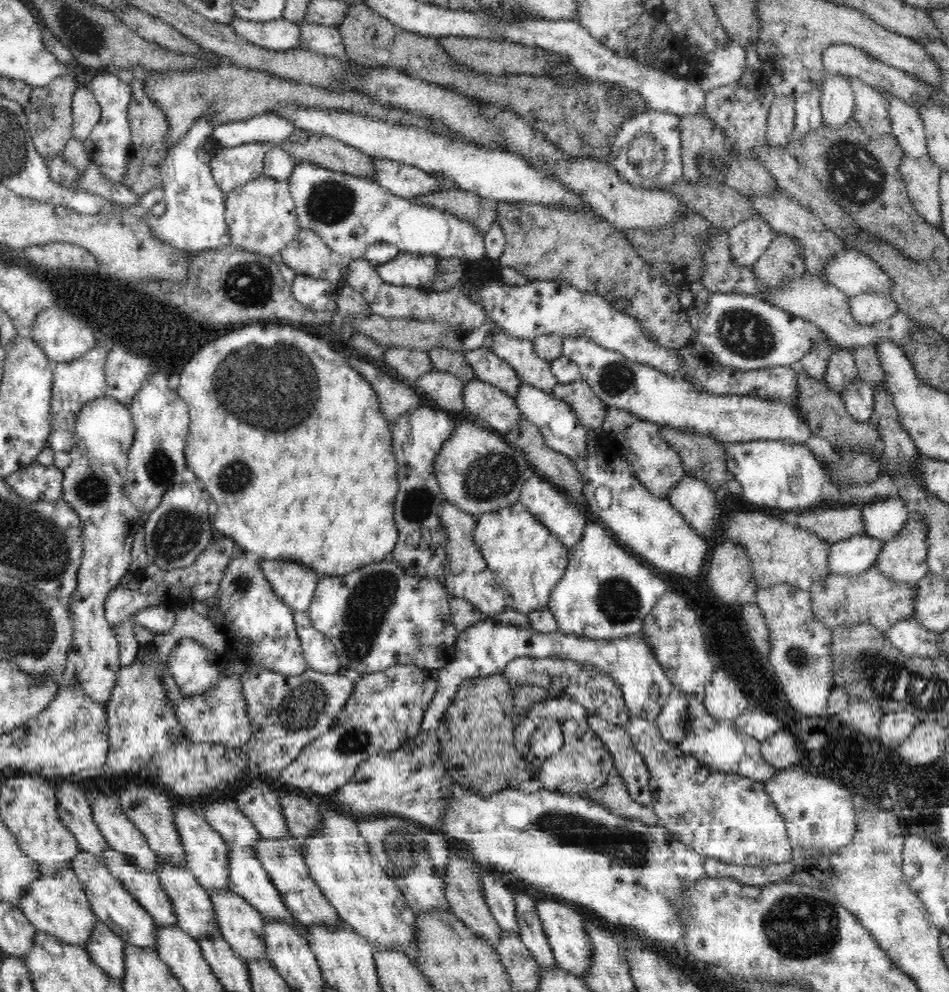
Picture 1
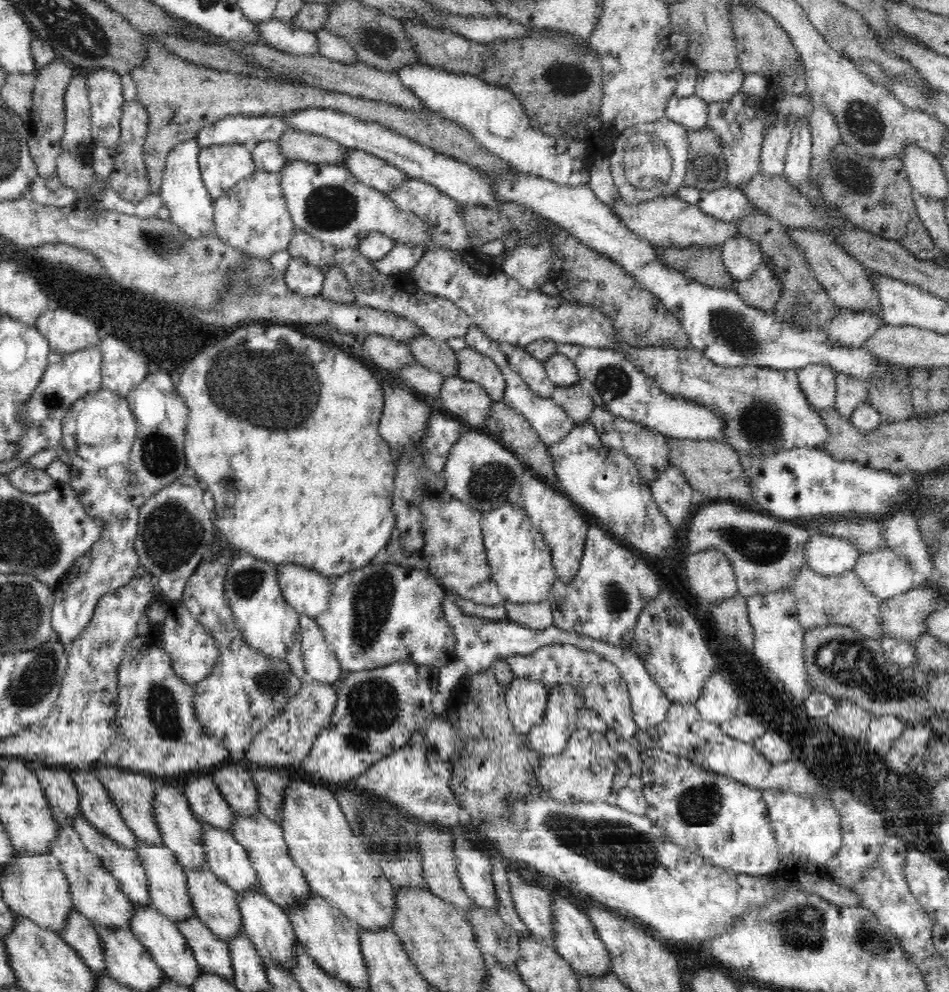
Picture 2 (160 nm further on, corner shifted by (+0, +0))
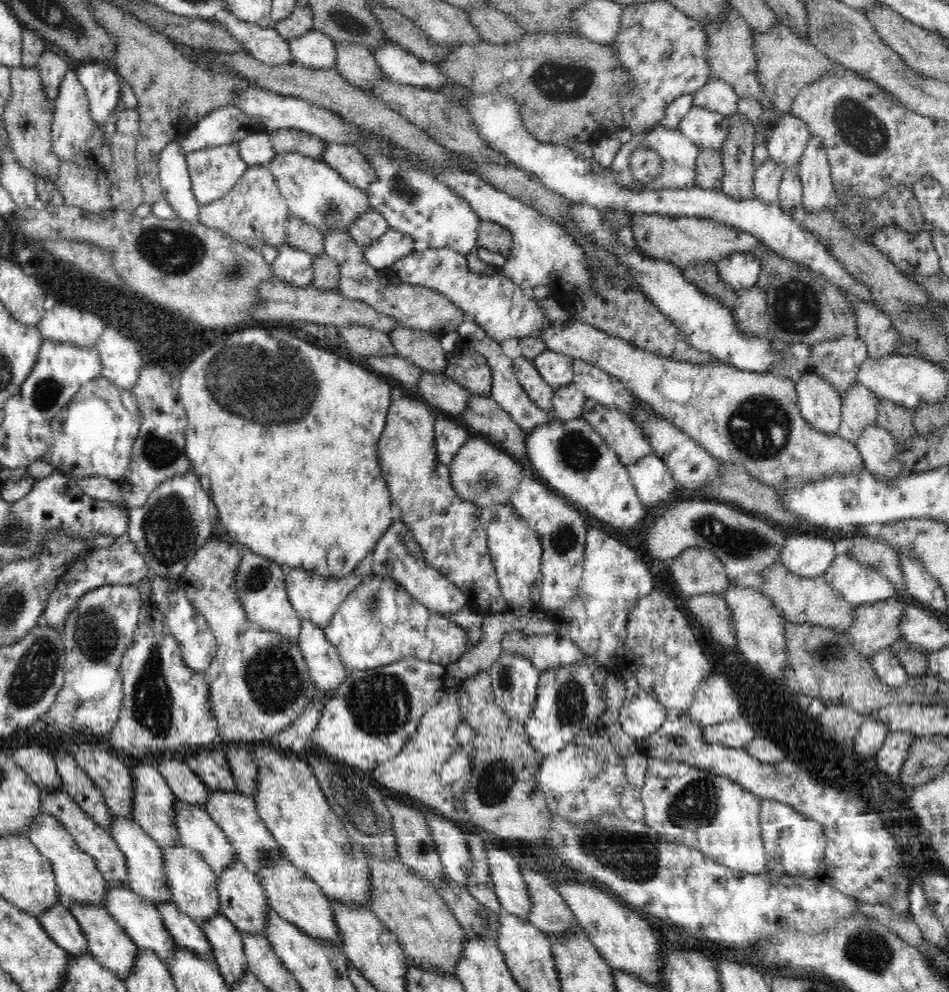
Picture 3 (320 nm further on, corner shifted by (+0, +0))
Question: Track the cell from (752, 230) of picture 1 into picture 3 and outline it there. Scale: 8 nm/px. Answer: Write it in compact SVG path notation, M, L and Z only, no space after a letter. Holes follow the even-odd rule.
M732 253L717 262L717 271L722 283L732 286L734 291L757 286L760 272L760 259L748 253Z

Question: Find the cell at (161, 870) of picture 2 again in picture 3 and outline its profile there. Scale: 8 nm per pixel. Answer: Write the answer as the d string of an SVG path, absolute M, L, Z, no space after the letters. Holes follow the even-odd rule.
M114 815L109 834L126 857L129 887L143 900L154 904L172 902L172 892L167 882L162 849L146 834L140 824L133 822L132 819Z

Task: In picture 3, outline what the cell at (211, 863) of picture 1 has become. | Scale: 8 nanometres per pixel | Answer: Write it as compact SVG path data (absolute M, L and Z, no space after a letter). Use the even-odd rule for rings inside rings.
M142 762L129 763L132 777L134 777L134 798L132 800L133 818L140 824L140 827L150 836L159 846L160 849L182 847L180 833L174 815L176 815L176 797L164 777L158 770L153 768L152 764Z

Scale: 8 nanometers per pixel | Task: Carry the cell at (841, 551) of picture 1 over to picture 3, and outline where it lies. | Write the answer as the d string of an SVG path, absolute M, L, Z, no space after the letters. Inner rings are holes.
M789 536L780 549L779 562L792 574L812 578L823 576L838 557L830 539L811 536Z

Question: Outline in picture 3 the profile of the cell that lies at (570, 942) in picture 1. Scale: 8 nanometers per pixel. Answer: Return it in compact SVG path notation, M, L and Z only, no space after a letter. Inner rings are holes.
M484 835L494 894L498 897L505 913L528 921L528 916L534 907L532 907L518 858L510 856L506 850L494 848L491 839L491 836Z

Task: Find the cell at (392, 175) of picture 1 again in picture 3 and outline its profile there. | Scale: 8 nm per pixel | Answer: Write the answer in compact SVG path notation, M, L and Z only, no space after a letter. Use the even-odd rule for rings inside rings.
M326 143L321 160L356 188L365 190L374 180L374 169L356 145Z

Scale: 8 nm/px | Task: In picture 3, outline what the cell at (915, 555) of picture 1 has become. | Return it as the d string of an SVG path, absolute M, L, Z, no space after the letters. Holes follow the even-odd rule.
M850 554L837 557L823 577L842 600L858 606L897 595L895 586L872 567L858 563Z

